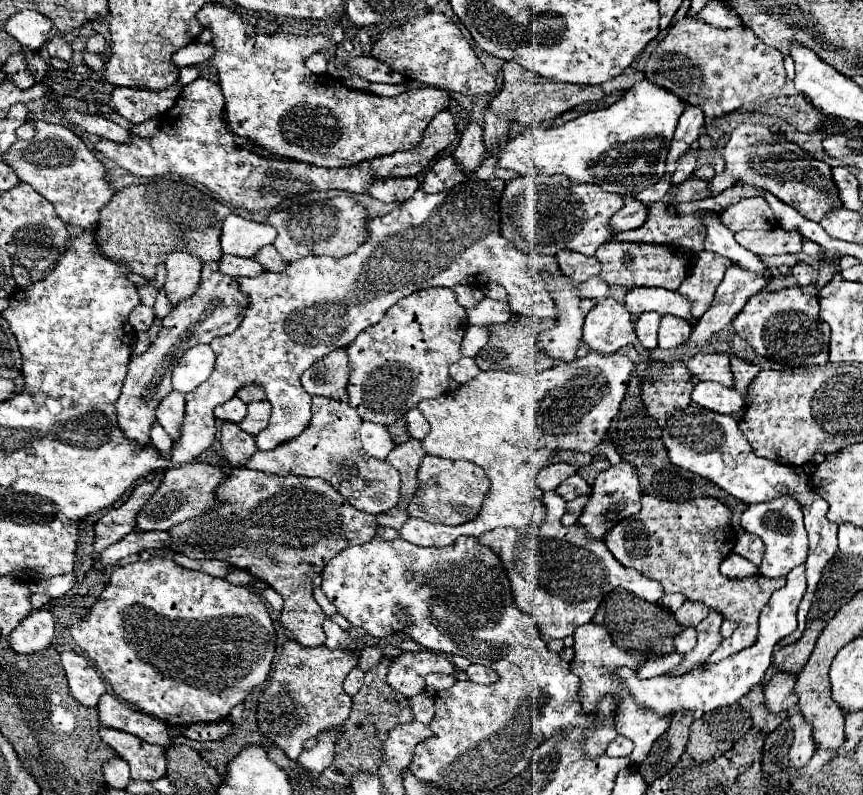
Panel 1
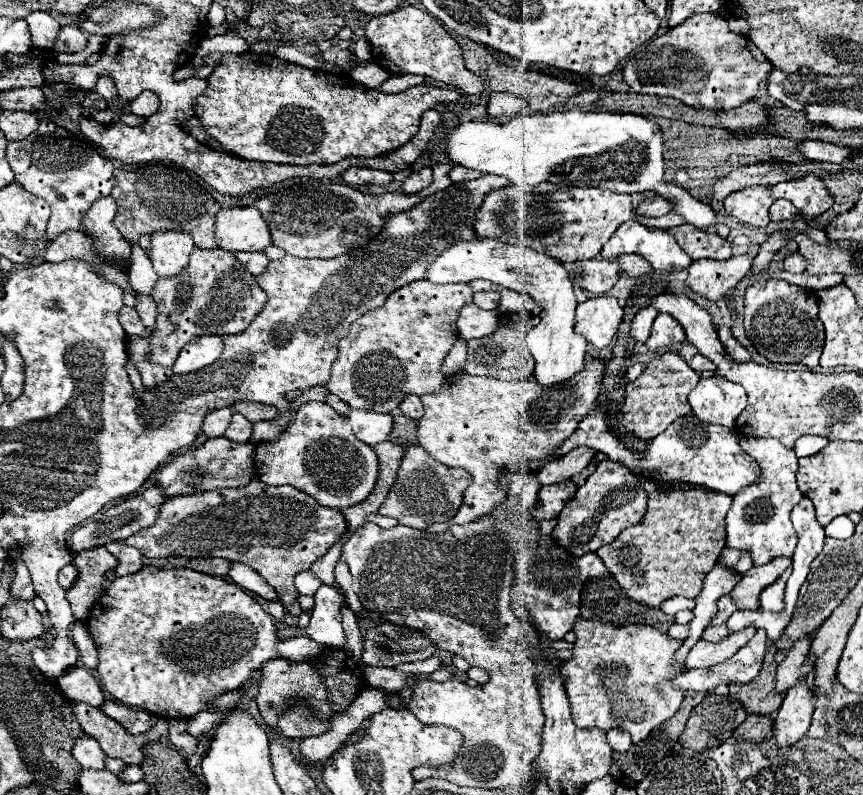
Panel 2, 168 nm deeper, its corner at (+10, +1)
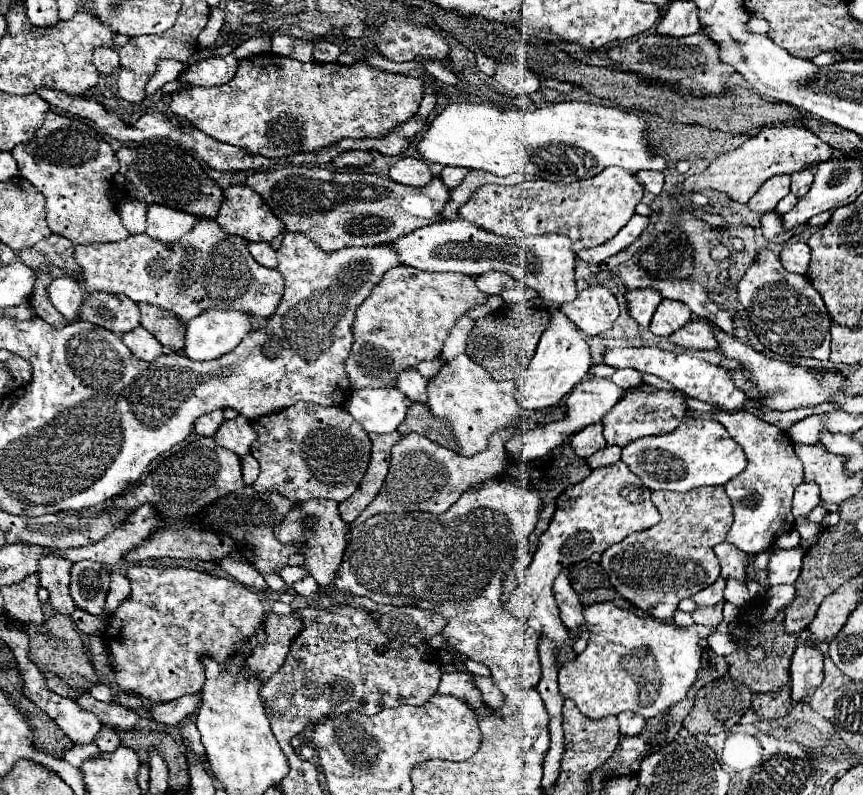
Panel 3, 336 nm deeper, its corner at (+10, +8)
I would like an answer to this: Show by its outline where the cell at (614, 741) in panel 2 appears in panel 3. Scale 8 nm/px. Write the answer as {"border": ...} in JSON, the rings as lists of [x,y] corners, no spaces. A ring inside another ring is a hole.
{"border":[[[624,711],[618,715],[618,727],[620,727],[620,735],[622,737],[634,737],[640,735],[642,727],[646,725],[646,721],[640,715],[634,715],[630,711]]]}

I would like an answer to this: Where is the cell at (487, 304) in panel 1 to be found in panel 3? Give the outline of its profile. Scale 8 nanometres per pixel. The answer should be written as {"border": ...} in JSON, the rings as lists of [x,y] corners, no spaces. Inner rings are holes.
{"border":[[[492,271],[492,273],[486,273],[482,277],[476,277],[476,285],[482,293],[486,295],[500,295],[504,289],[512,289],[518,281],[514,277],[508,277],[506,273],[498,273],[498,271]]]}

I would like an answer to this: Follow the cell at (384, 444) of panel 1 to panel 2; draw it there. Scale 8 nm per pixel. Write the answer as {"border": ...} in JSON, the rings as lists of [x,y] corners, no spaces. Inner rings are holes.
{"border":[[[352,410],[348,418],[356,438],[366,442],[368,446],[384,442],[394,426],[392,414],[380,414],[374,410]]]}

